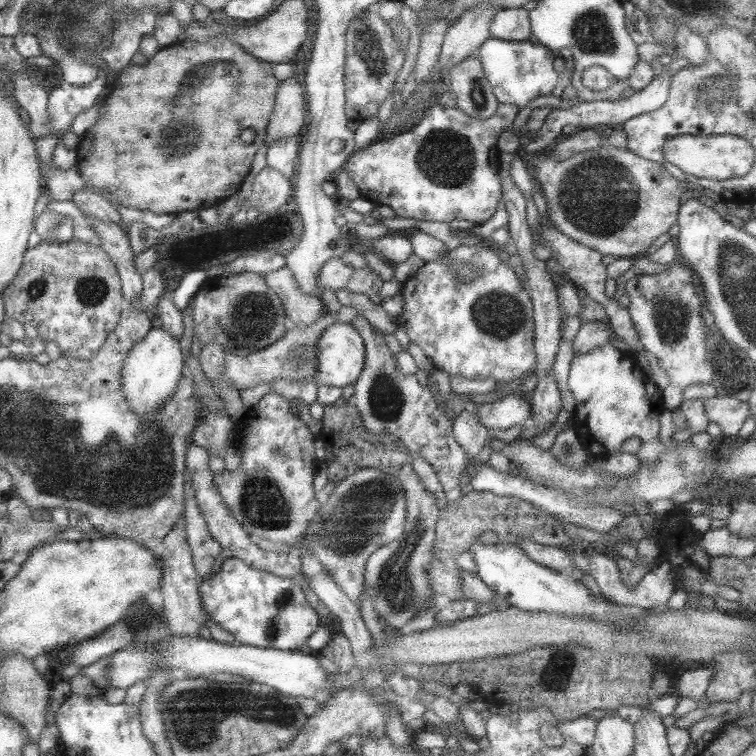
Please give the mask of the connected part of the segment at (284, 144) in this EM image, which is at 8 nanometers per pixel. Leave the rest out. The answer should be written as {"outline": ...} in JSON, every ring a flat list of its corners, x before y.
{"outline":[[287,137,274,140,266,150,265,168,283,174,285,178,292,179,293,169,296,168,297,146,300,142,296,137]]}

